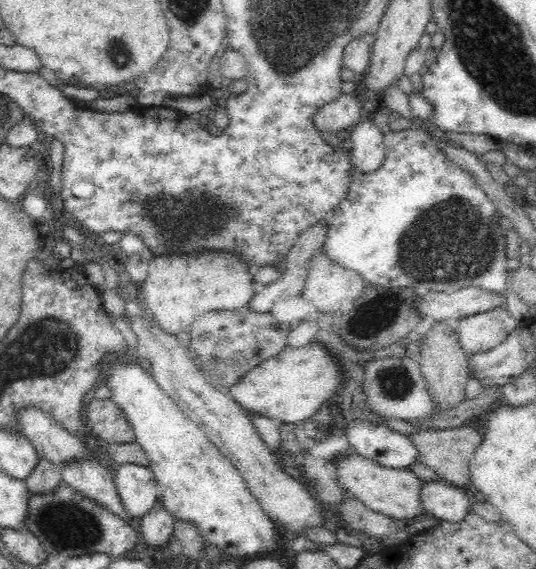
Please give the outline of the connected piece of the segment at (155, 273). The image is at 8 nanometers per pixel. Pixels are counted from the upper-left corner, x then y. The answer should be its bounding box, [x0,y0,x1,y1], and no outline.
[138,250,257,336]

